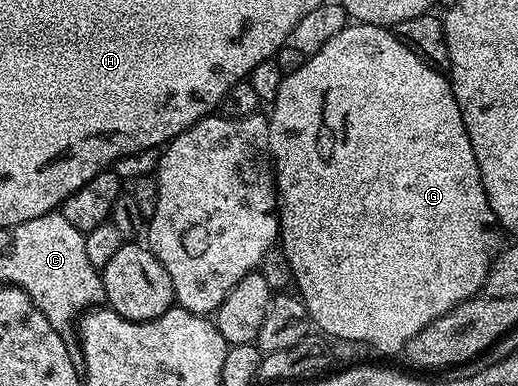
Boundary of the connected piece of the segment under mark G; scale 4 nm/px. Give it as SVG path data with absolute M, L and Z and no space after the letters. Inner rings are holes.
M348 23L344 28L337 32L325 45L315 54L308 56L301 67L297 67L297 71L286 74L281 83L281 91L277 91L277 99L270 102L269 116L267 117L267 126L269 127L269 147L273 158L273 168L275 170L275 188L277 190L277 212L279 215L279 241L285 256L287 256L287 266L291 269L290 280L293 282L294 288L297 290L298 296L302 297L305 307L311 316L312 326L323 333L328 333L331 337L336 337L339 341L355 341L360 346L364 346L365 342L372 341L373 345L379 345L376 354L387 355L388 353L402 354L406 350L409 339L413 339L413 335L417 335L417 331L421 331L429 323L433 323L441 315L445 315L453 307L457 307L463 301L470 301L482 290L487 272L491 270L491 264L495 261L497 254L500 252L499 233L501 234L501 226L496 221L493 211L489 207L489 199L485 195L485 187L481 183L481 171L477 159L473 155L473 143L469 139L469 131L465 127L465 119L461 115L461 107L457 103L457 99L451 90L451 82L444 74L438 73L433 67L429 67L425 63L421 63L421 59L417 59L417 55L413 55L413 51L409 51L409 47L405 47L405 43L401 43L401 39L397 39L394 32L390 28L382 25L364 25L362 23Z

